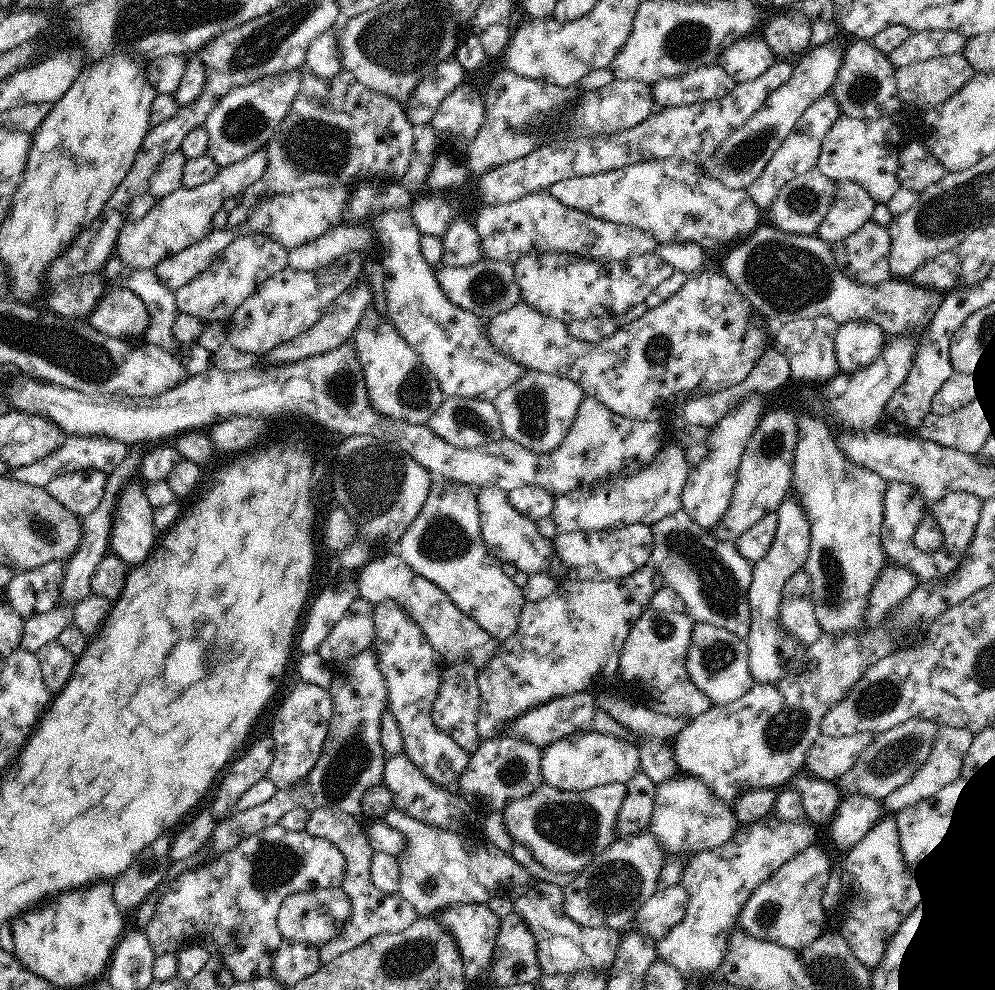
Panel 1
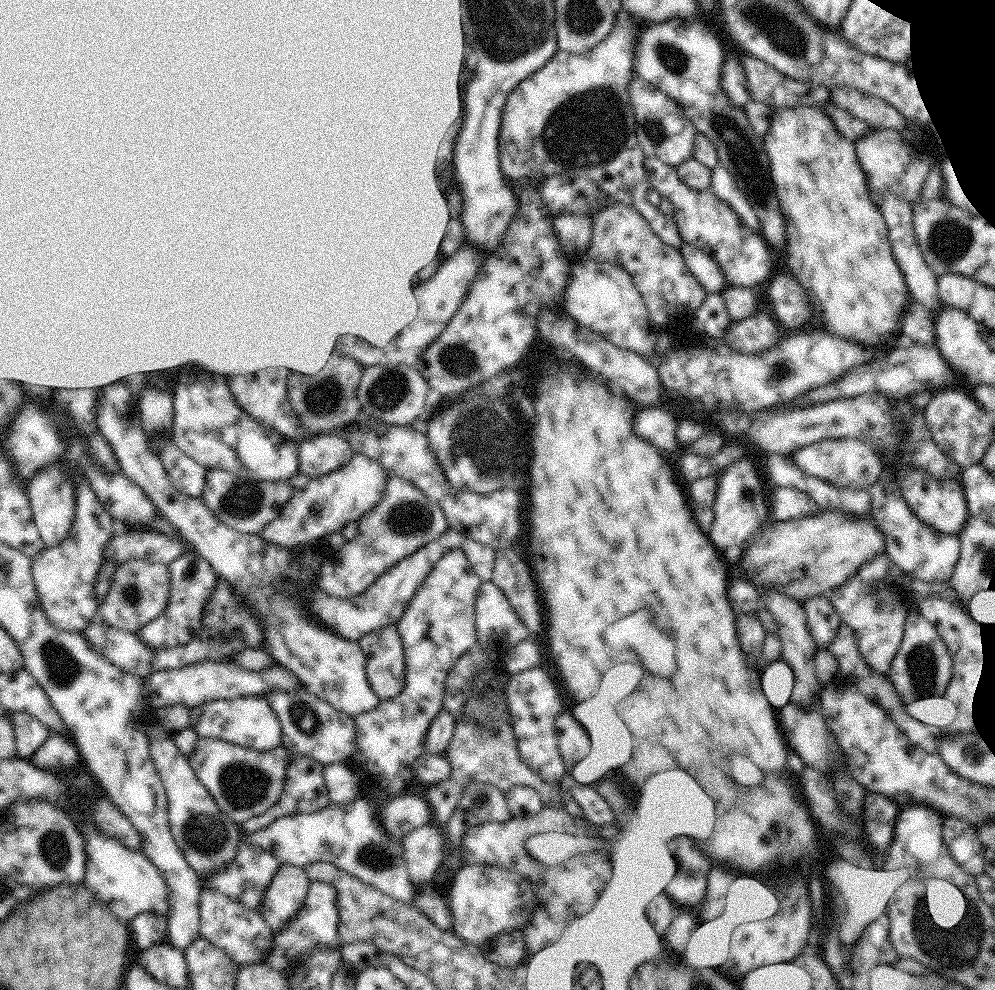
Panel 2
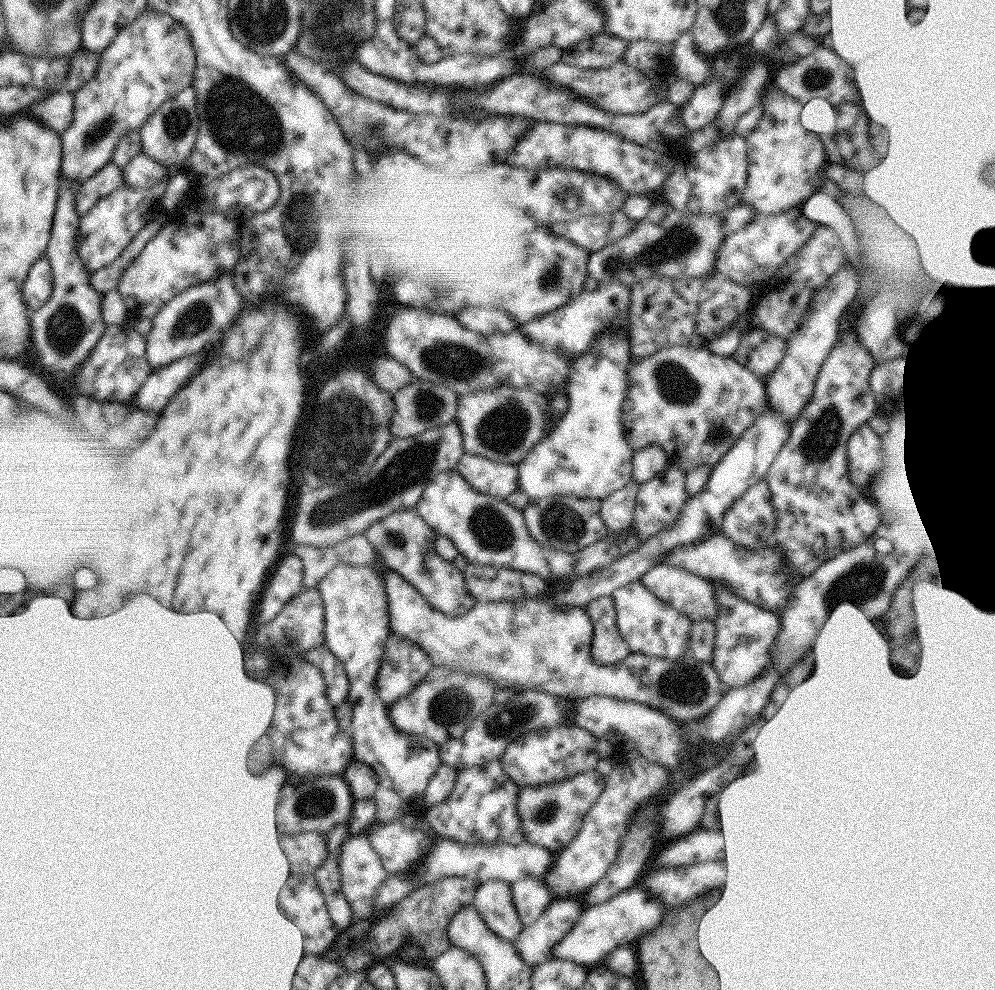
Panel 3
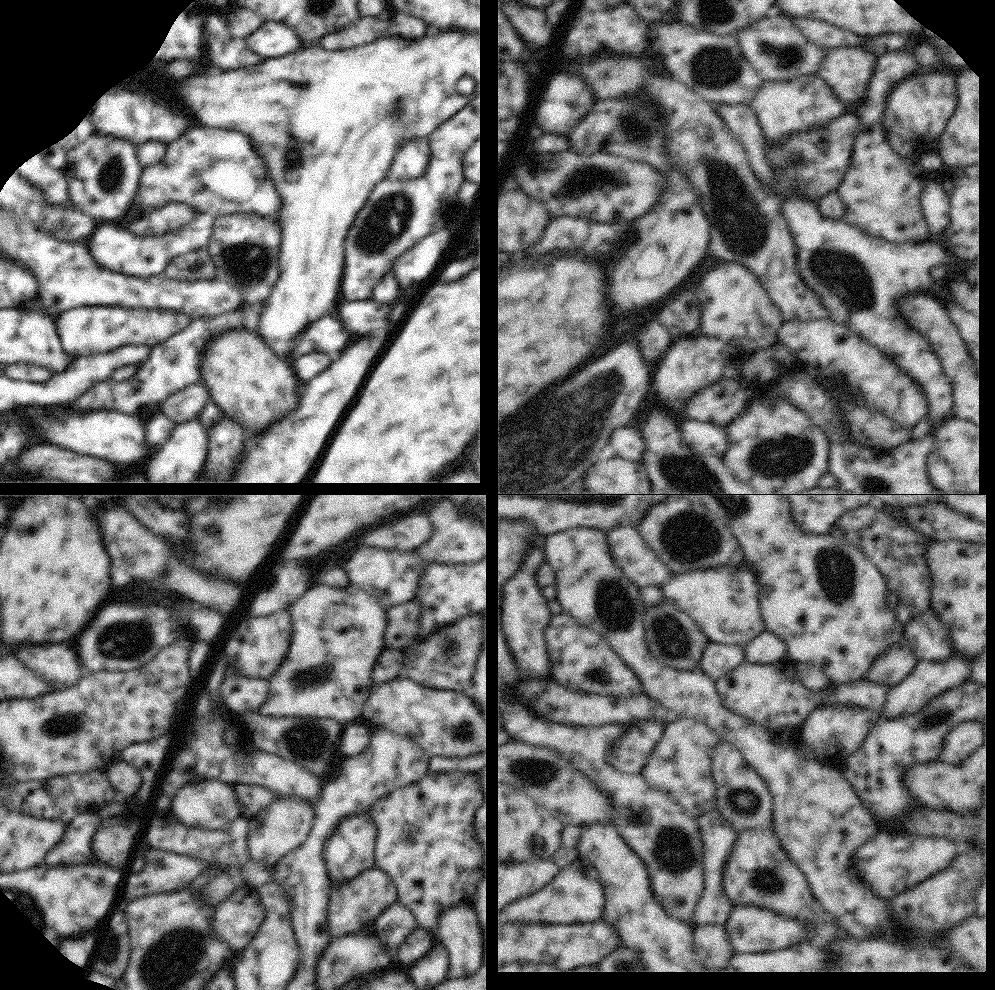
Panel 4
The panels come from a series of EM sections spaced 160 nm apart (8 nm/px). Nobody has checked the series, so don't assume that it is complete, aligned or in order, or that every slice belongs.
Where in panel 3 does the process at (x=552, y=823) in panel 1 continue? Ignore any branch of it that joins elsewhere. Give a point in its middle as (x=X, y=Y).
(x=552, y=816)

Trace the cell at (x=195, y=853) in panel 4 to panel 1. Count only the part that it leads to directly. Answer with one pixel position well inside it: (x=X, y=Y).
(x=295, y=963)

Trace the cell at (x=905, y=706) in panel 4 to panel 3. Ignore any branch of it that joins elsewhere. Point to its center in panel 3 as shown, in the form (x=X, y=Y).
(x=790, y=388)

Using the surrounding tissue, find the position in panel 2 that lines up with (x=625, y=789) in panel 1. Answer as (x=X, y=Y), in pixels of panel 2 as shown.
(x=206, y=736)

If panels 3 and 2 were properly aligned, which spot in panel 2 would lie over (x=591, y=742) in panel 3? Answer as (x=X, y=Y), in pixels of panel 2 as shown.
(x=195, y=713)

